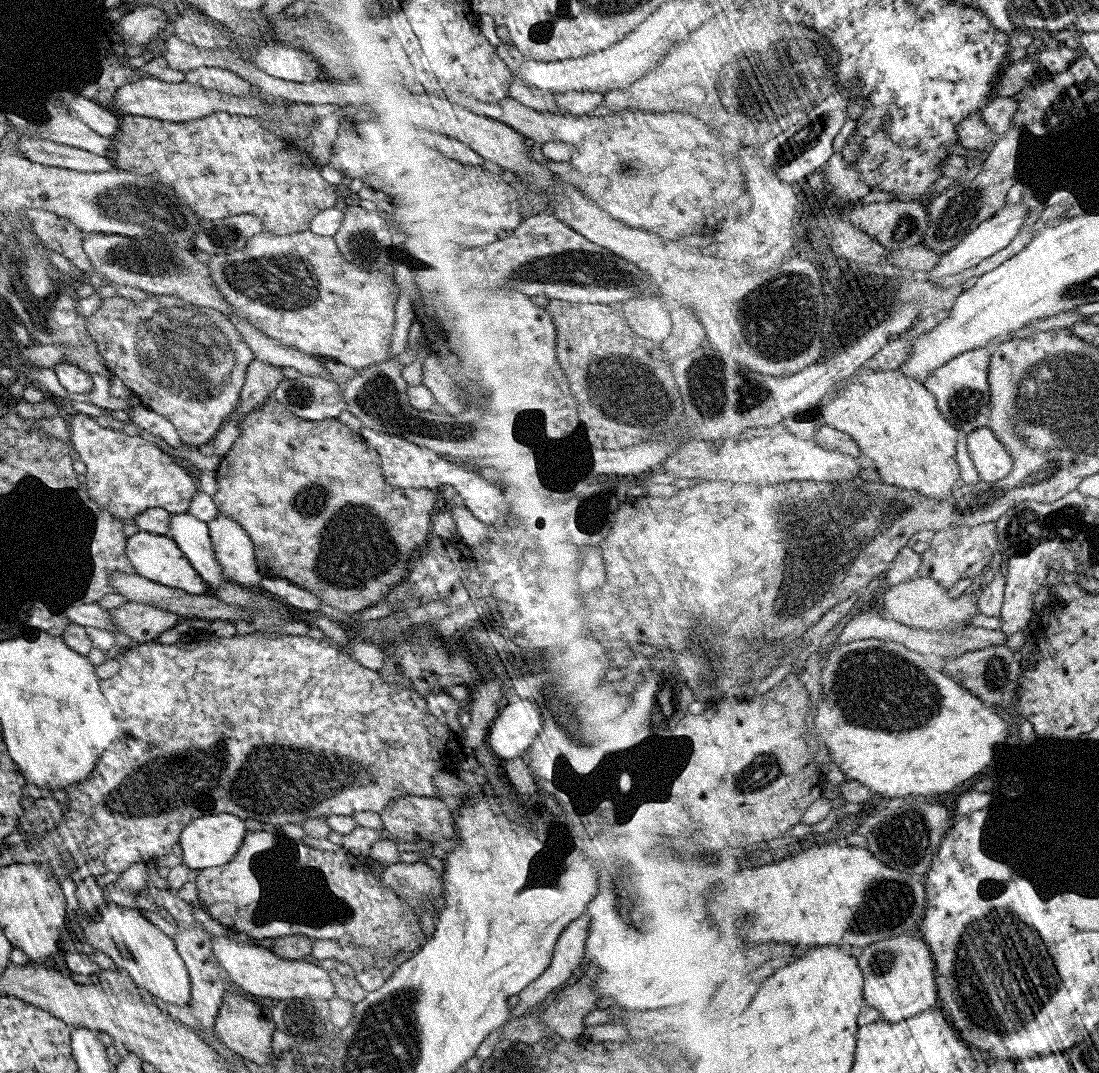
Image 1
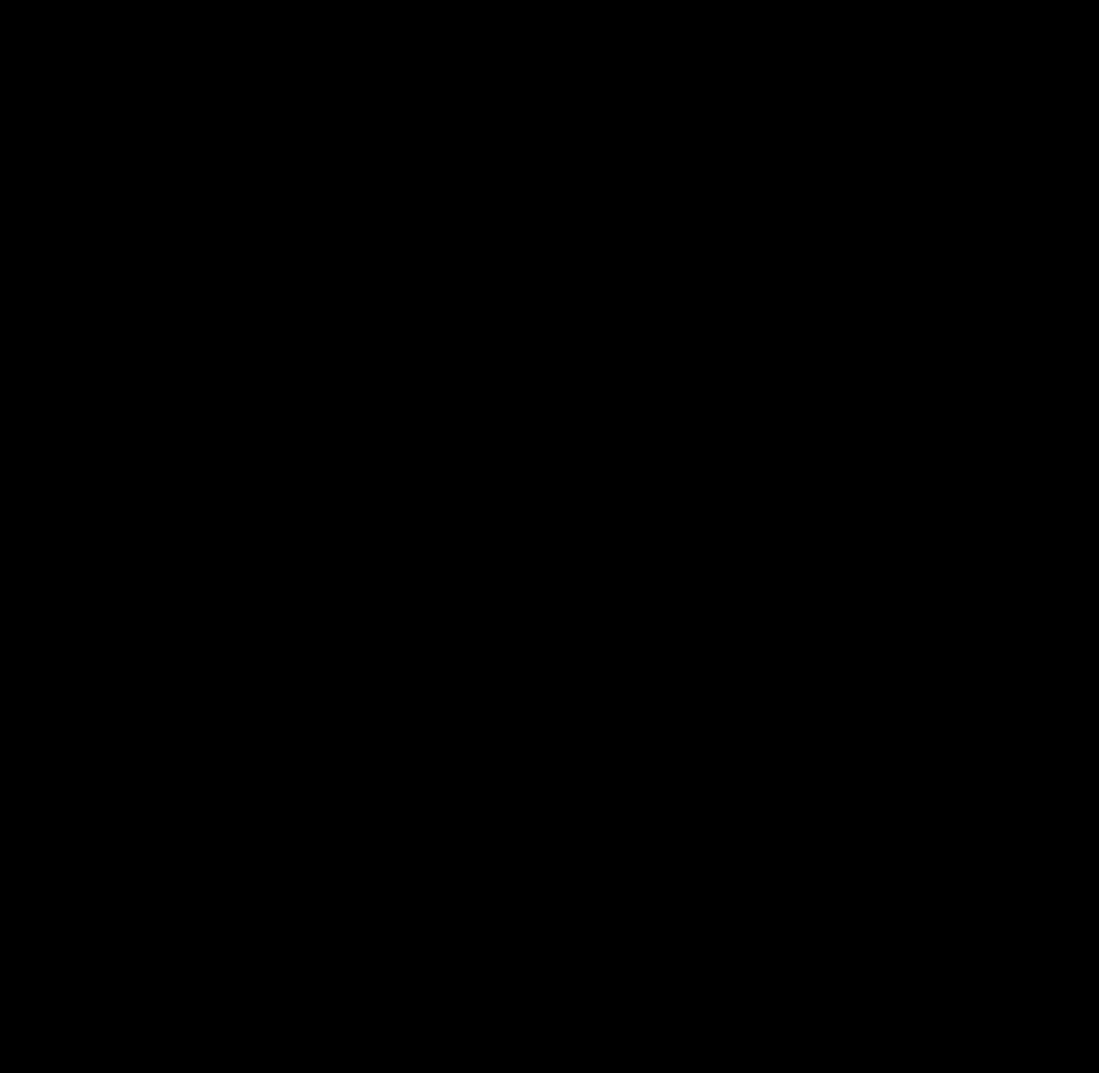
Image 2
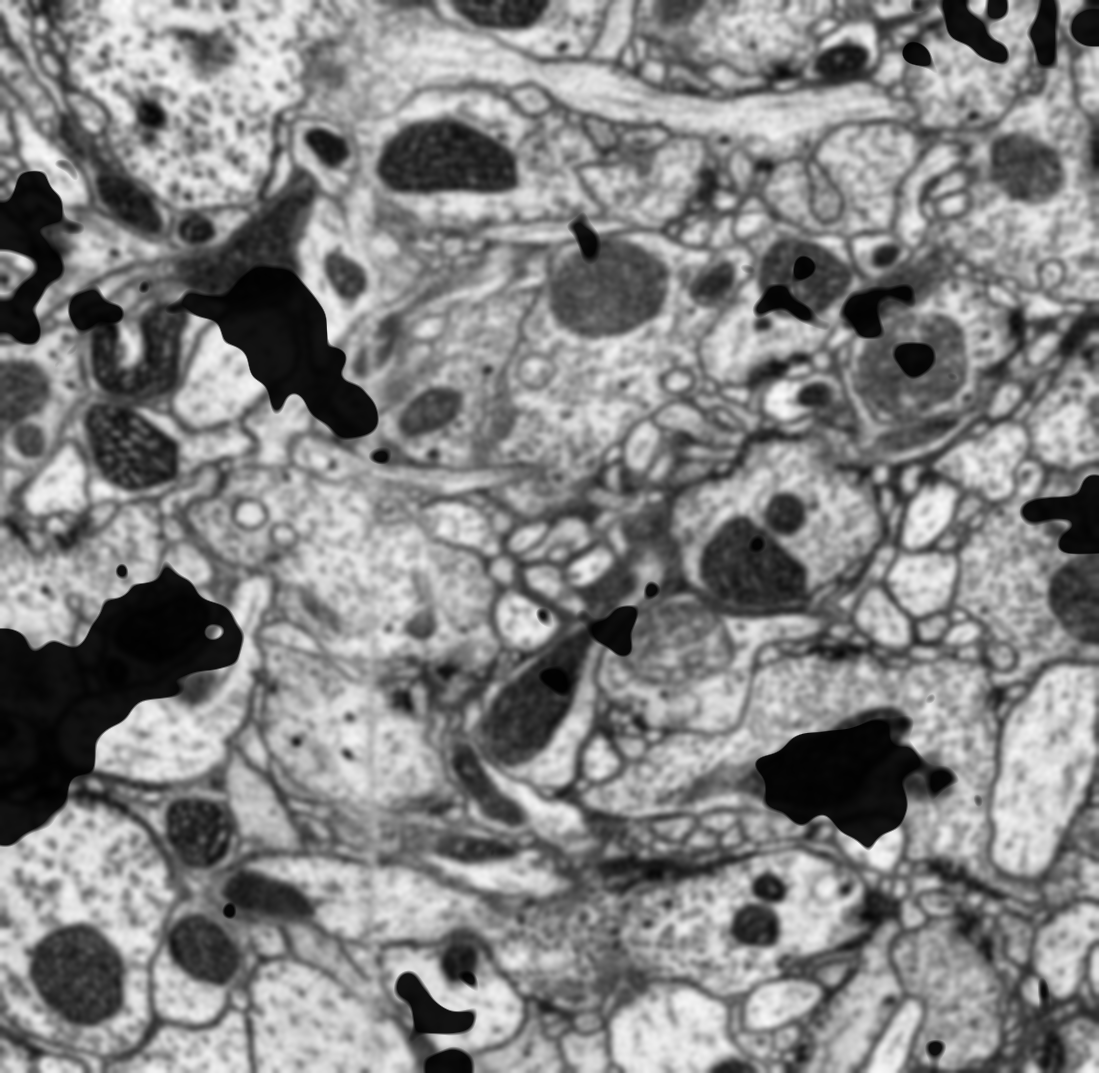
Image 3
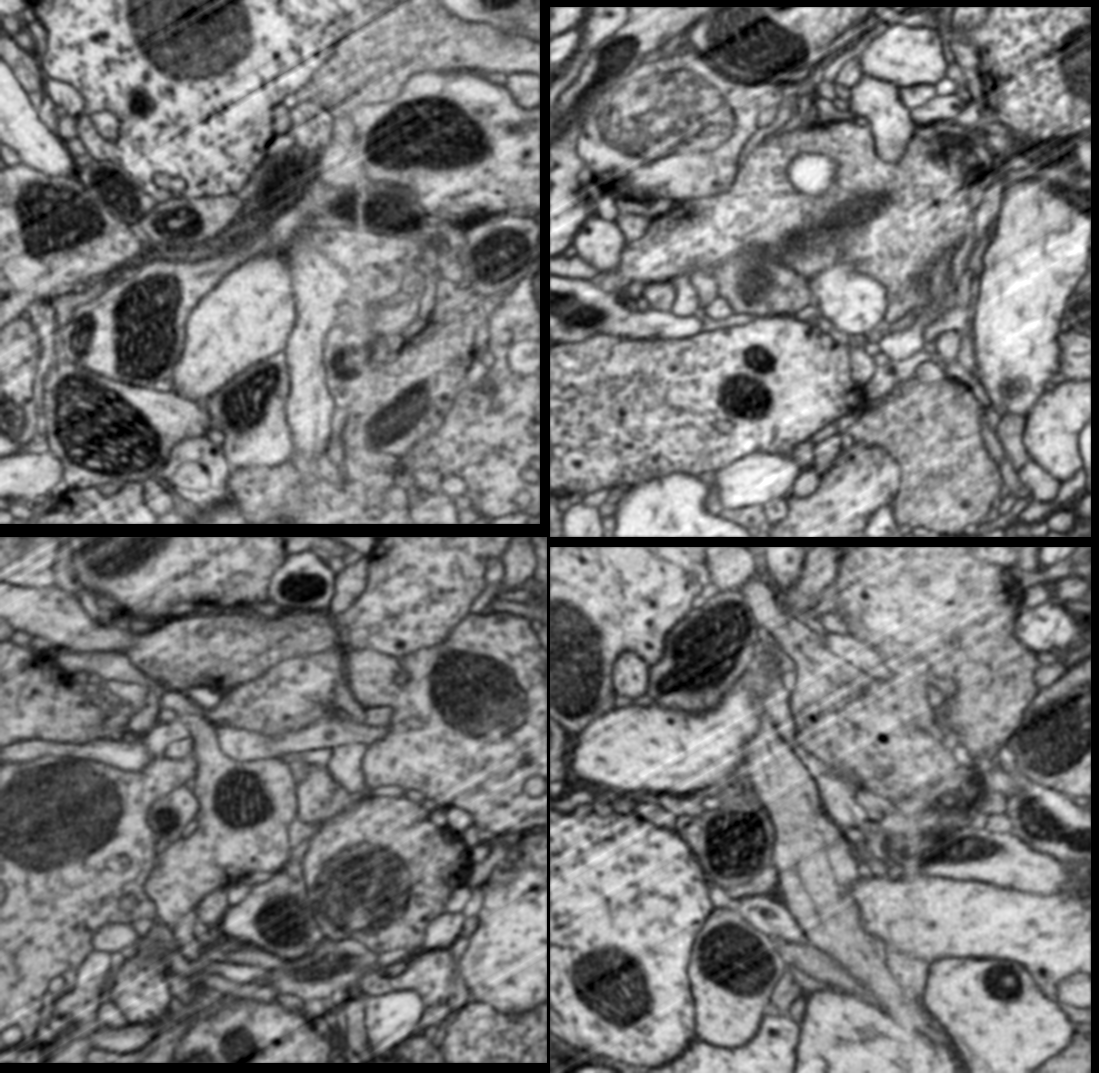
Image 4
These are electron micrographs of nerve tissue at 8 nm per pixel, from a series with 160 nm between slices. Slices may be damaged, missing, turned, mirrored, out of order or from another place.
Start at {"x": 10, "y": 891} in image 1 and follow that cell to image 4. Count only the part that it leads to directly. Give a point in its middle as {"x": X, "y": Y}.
{"x": 1052, "y": 432}

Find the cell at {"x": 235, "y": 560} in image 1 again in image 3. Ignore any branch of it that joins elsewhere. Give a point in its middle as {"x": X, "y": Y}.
{"x": 878, "y": 615}

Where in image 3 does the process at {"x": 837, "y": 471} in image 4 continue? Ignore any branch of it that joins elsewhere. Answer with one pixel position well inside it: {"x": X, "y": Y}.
{"x": 839, "y": 1043}

